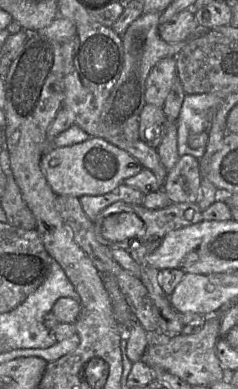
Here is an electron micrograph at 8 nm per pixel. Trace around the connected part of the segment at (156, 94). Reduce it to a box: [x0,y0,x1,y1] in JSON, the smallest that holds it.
[145,57,176,106]

